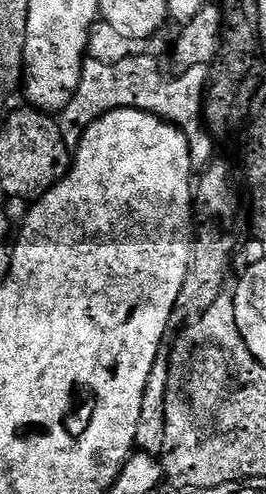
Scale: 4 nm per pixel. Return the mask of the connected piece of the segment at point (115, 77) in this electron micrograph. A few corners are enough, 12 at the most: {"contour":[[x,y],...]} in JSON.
{"contour":[[147,54],[84,61],[58,115],[68,146],[114,110],[156,114],[189,144],[192,171],[216,157],[203,121],[206,66],[176,73]]}

